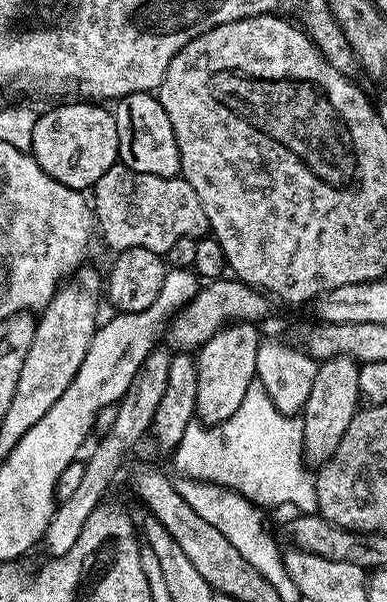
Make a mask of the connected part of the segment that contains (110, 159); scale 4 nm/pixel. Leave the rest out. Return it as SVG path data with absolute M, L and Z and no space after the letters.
M87 99L72 101L72 105L59 105L39 113L29 152L45 175L65 183L65 187L87 191L119 161L117 123L114 112L102 104Z

